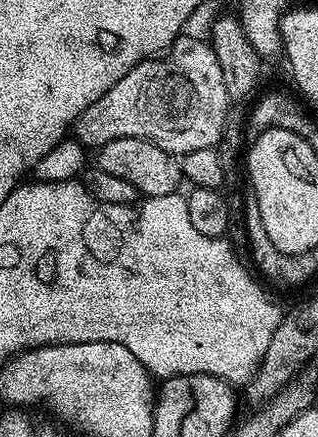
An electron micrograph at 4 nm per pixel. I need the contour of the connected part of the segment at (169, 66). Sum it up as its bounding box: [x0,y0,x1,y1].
[74,34,230,157]

